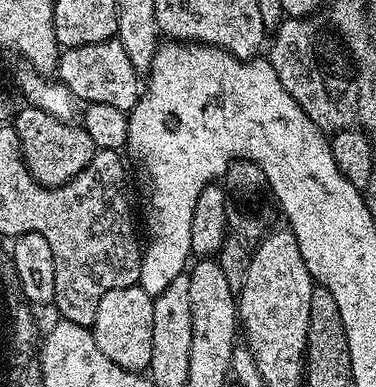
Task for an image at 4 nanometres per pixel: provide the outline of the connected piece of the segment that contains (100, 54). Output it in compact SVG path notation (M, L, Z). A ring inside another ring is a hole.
M116 38L90 46L63 49L59 56L58 80L85 105L105 103L106 106L118 106L118 110L127 113L132 111L142 95L141 79Z

